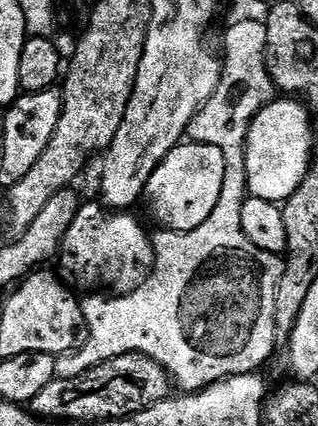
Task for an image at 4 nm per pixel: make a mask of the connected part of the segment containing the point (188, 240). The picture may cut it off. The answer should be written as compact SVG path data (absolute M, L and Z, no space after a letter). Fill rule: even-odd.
M231 170L231 174L227 175L227 190L221 190L220 199L217 206L213 208L212 215L200 227L189 231L187 234L178 235L177 241L170 233L160 232L154 235L153 247L155 253L155 262L147 279L140 284L135 290L129 294L122 296L107 296L111 298L86 298L82 299L83 315L87 321L87 339L78 350L66 355L59 356L55 359L55 377L72 378L73 376L81 376L81 372L85 372L89 367L101 364L110 358L116 358L122 354L144 354L153 360L157 360L157 364L161 364L167 369L167 373L171 375L174 385L180 386L180 391L194 392L204 390L207 386L213 385L215 382L221 381L223 378L232 378L238 374L253 374L262 371L262 366L271 358L271 353L277 349L275 341L275 317L273 316L273 300L277 300L277 288L279 281L283 275L284 259L278 254L270 254L264 250L259 250L245 236L245 232L241 228L241 208L245 204L245 200L249 197L247 189L247 174L239 174L239 170Z

